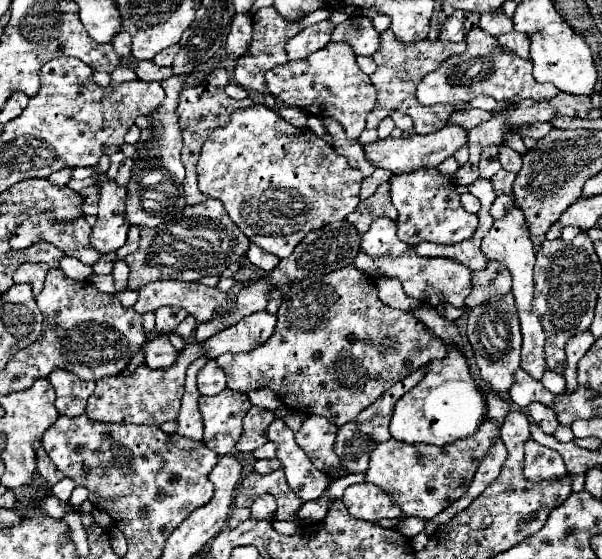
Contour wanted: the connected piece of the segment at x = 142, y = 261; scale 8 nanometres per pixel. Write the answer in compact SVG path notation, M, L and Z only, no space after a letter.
M207 198L201 204L185 206L179 216L159 228L143 228L139 250L125 258L129 266L129 290L139 290L147 282L179 278L179 280L201 280L205 276L221 274L229 264L237 262L247 252L249 240L239 232L235 222L229 218L221 200Z

